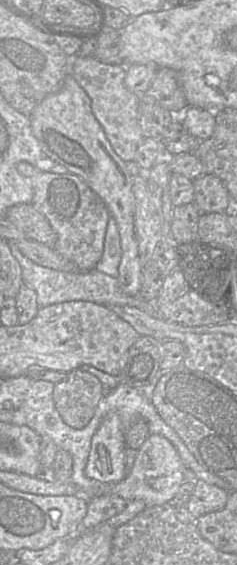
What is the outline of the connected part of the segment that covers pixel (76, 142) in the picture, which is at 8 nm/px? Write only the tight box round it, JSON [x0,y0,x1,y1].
[29,74,143,296]

